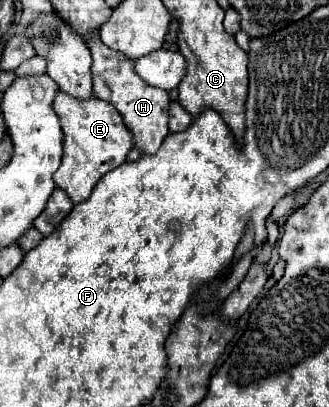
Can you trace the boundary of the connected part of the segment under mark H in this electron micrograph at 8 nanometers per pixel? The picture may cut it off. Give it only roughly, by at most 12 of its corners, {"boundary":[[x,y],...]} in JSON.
{"boundary":[[90,34],[94,96],[116,106],[136,148],[154,154],[170,96],[134,60]]}

